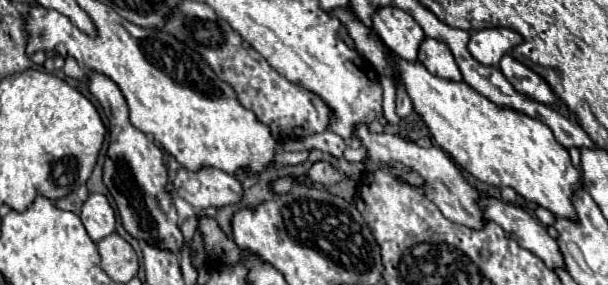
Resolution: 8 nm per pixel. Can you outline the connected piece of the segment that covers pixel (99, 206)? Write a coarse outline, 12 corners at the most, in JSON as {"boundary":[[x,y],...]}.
{"boundary":[[89,194],[81,222],[93,242],[115,230],[113,208],[103,194]]}

